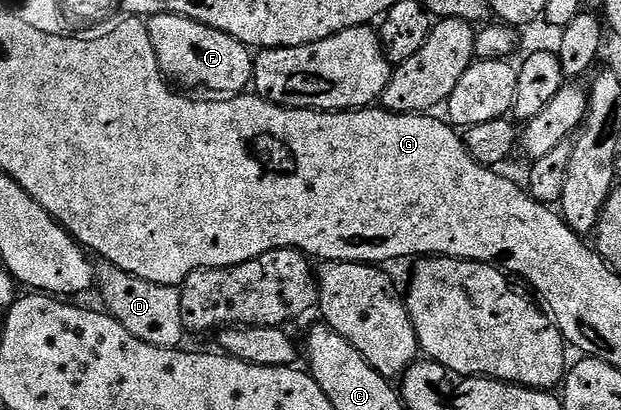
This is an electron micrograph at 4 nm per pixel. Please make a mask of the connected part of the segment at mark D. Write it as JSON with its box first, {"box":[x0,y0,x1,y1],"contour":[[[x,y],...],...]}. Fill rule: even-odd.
{"box":[96,261,185,348],"contour":[[[103,261],[98,264],[96,270],[97,289],[101,291],[101,297],[105,303],[104,308],[108,314],[114,316],[117,322],[123,326],[127,332],[132,333],[138,340],[153,344],[154,347],[178,348],[185,328],[180,319],[180,290],[173,286],[159,286],[153,282],[137,278],[135,275],[127,274],[112,263]]]}

